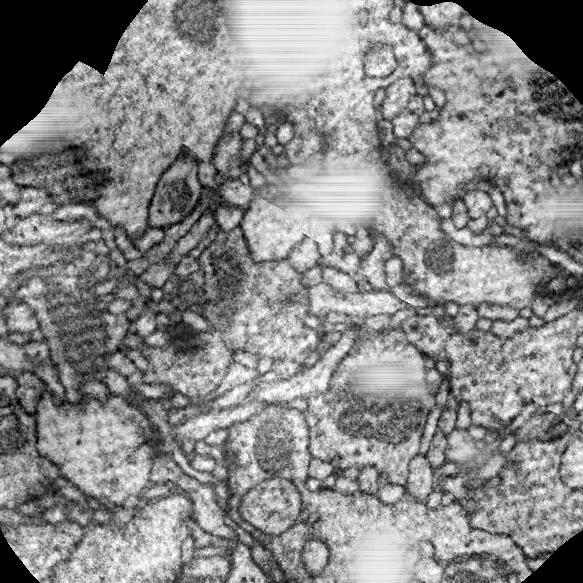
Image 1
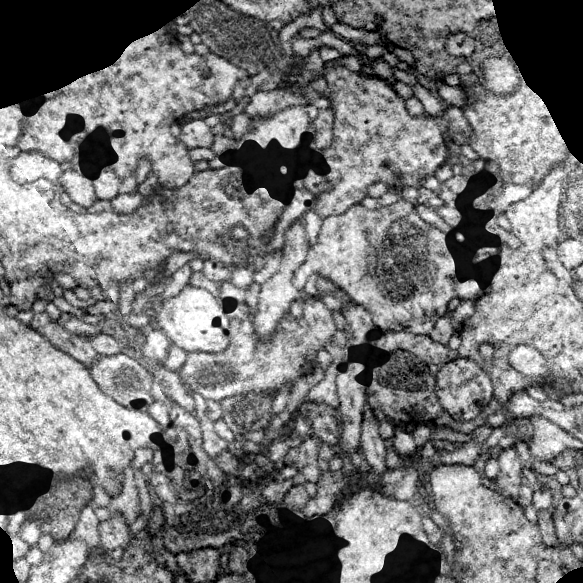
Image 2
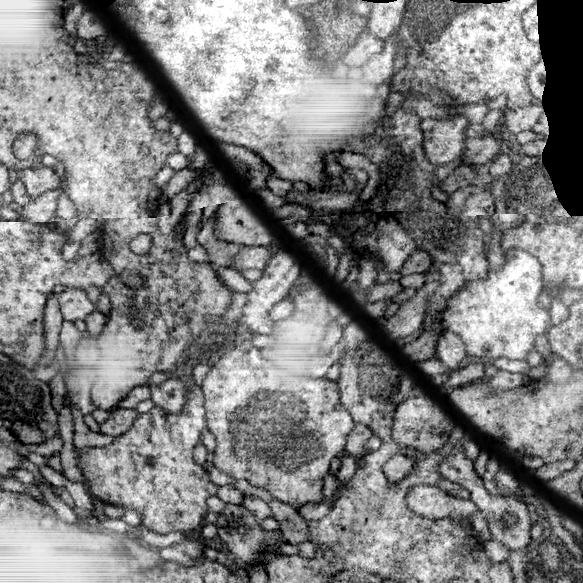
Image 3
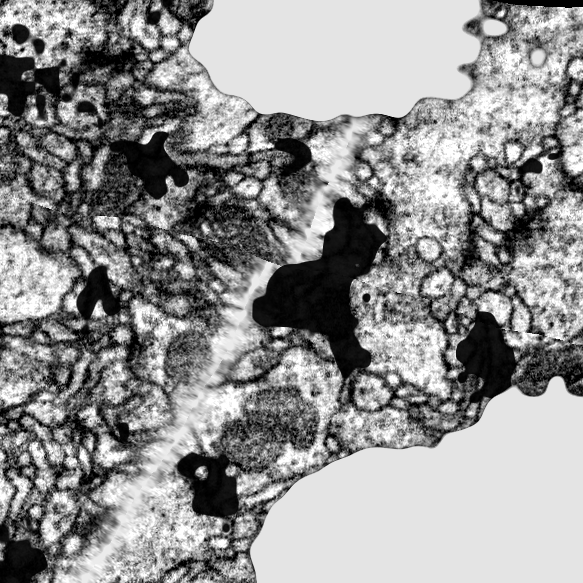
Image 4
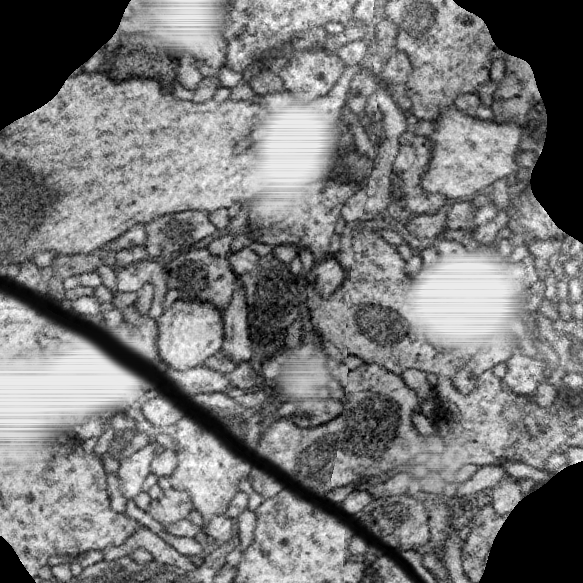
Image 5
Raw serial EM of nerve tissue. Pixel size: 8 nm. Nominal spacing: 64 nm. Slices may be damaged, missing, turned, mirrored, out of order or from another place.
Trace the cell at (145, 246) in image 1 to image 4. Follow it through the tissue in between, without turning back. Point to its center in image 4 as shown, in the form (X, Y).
(237, 147)

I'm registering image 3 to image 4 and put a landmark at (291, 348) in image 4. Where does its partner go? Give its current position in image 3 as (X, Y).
(257, 347)

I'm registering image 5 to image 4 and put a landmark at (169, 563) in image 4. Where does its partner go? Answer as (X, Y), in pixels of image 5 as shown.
(513, 458)

